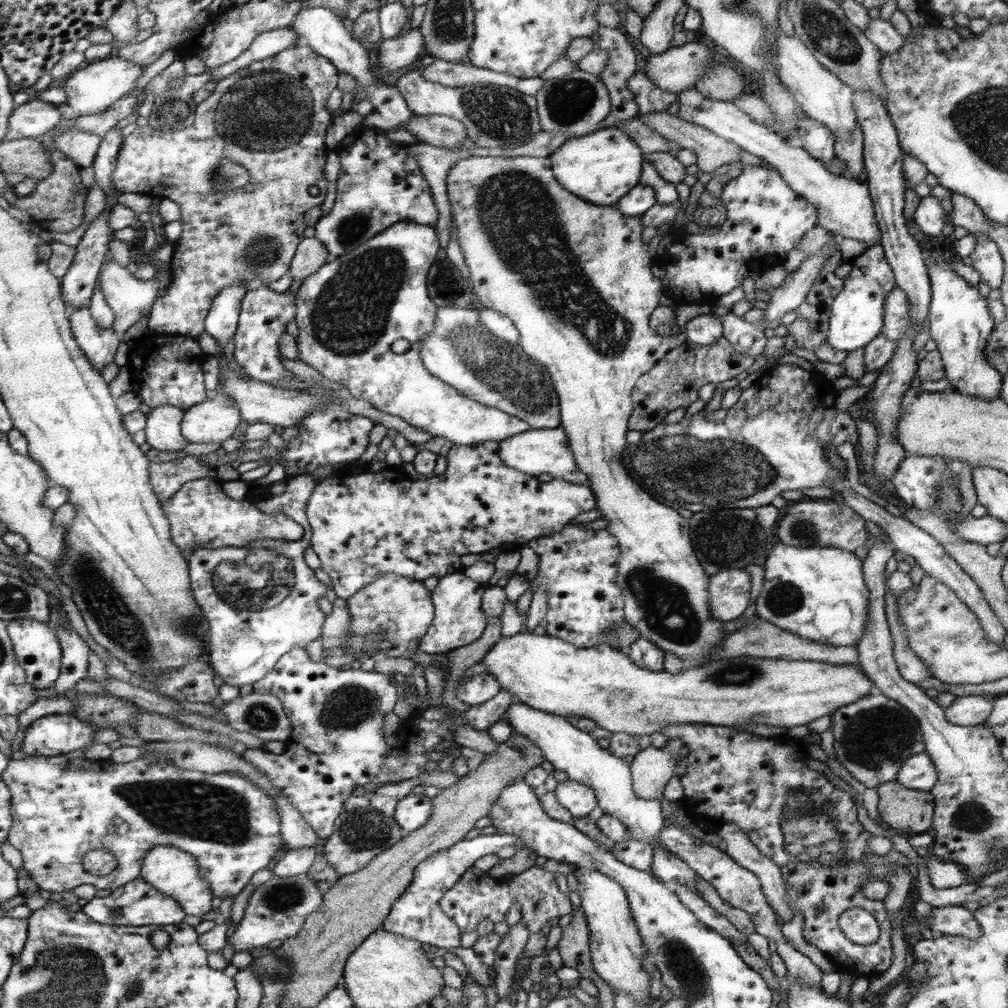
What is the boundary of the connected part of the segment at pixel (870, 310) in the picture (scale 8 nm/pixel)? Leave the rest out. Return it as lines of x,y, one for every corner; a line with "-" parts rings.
882,245
868,247
850,261
852,269
843,278
842,290
835,296
828,317
827,343
838,352
852,352
875,340
884,326
885,298
896,287
893,270

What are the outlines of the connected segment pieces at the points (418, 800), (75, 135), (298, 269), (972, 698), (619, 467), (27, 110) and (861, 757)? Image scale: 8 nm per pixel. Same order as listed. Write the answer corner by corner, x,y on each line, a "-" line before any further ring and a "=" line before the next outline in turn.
409,793
403,799
399,799
393,818
400,825
400,828
411,833
426,824
432,810
431,798
423,793
=
68,128
66,132
54,136
53,145
56,150
70,156
78,166
87,167
96,158
100,141
103,138
90,132
82,132
78,128
=
306,237
298,243
298,250
294,255
292,266
289,268
290,278
305,279
318,272
327,263
328,251
326,247
314,237
=
982,695
957,696
945,710
945,717
963,727
982,725
991,715
993,703
=
472,156
463,158
455,162
452,168
448,170
446,185
452,211
451,220
456,224
458,244
463,252
466,266
469,268
470,278
478,300
486,308
499,312
512,320
521,337
518,343
521,346
521,350
524,351
524,354
535,358
540,364
543,364
551,376
553,387
559,398
561,428
565,430
578,466
582,469
582,472
589,476
588,485
590,485
590,488
596,495
595,508
602,512
600,518
608,522
606,530
610,532
610,536
616,538
618,548
620,548
616,584
622,590
622,598
624,598
624,609
622,610
624,610
625,620
638,630
640,637
647,638
650,642
665,650
665,652
676,654
683,661
684,670
708,665
708,663
713,661
717,648
721,646
721,642
728,635
726,629
729,626
722,621
710,618
710,608
708,608
708,599
710,599
708,581
710,581
710,576
704,572
702,564
700,564
694,554
694,548
689,536
689,519
682,517
676,509
654,500
650,494
644,492
638,486
638,483
630,478
627,466
623,466
622,461
619,459
622,451
625,451
626,443
628,443
626,431
629,429
627,422
634,408
634,401
631,395
634,385
643,374
646,374
671,350
682,346
687,341
682,333
678,336
662,337
650,328
650,315
653,313
653,310
658,308
660,296
662,296
664,290
661,279
654,277
652,271
650,271
657,259
650,255
649,244
642,239
642,215
627,215
620,212
616,205
590,204
590,202
586,202
586,200
571,194
559,184
553,175
549,157
=
33,99
14,108
4,139
37,139
60,123
62,116
56,105
=
882,692
868,694
852,704
837,708
830,715
830,730
835,736
835,758
868,789
896,781
902,763
910,756
925,752
916,717
905,706

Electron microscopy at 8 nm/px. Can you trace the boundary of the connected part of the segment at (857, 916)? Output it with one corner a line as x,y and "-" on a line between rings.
849,908
839,915
841,931
857,945
871,945
881,938
879,923
863,908

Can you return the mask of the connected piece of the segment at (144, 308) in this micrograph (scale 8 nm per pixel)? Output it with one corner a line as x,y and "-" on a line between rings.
114,261
103,264
102,271
99,271
98,284
101,284
106,302
115,314
111,328
116,332
118,338
123,339
124,334
131,326
138,324
142,316
151,312
152,305
160,298
158,281
158,279
140,280
134,277
132,268
122,267

